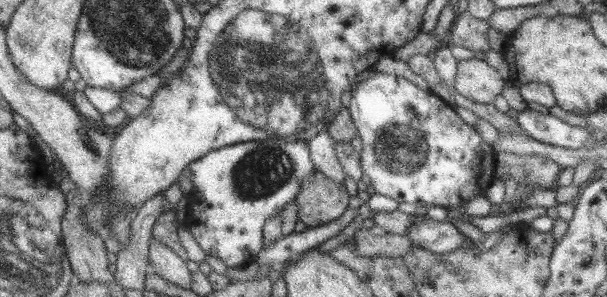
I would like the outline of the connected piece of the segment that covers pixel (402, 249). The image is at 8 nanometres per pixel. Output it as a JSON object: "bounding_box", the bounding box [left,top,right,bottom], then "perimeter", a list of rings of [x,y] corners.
{"bounding_box":[348,228,416,258],"perimeter":[[[361,228],[348,240],[355,244],[358,255],[365,258],[402,257],[416,245],[406,235],[385,233],[383,236],[371,236],[368,230]]]}

